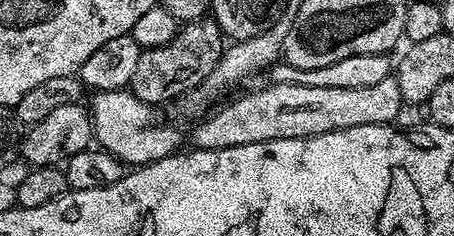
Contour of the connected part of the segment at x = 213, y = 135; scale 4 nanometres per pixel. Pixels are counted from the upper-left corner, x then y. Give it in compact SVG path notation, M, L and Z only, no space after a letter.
M398 77L380 80L369 88L313 88L305 84L271 82L227 102L216 114L208 113L191 138L201 150L237 148L237 144L261 144L269 140L308 138L345 128L385 126L405 109Z

